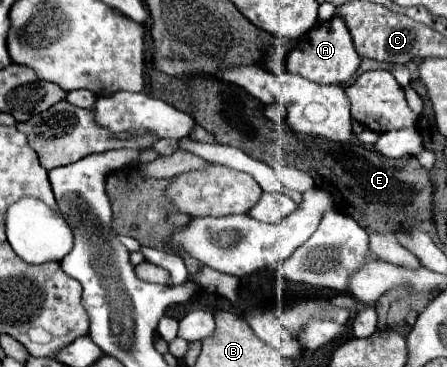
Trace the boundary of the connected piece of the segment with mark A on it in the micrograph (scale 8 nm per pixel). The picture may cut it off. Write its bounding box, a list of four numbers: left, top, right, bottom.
[287,17,361,83]

